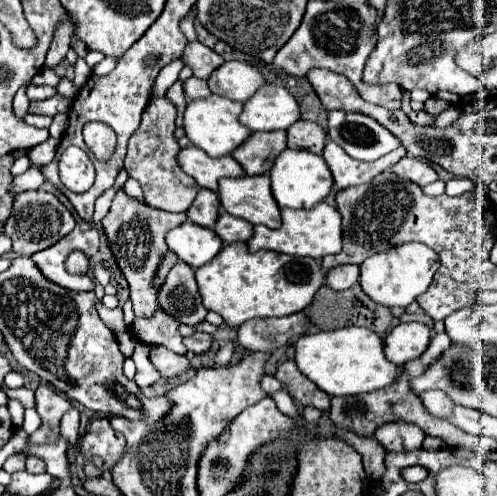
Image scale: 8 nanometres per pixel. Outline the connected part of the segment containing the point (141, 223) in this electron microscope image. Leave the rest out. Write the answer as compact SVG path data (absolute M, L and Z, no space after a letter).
M119 188L109 214L101 220L109 248L115 256L115 262L119 266L119 270L123 272L125 280L129 282L129 290L131 290L131 302L133 302L133 310L137 318L151 318L151 314L155 314L157 306L157 288L155 288L155 274L159 268L159 262L163 260L163 256L167 254L167 244L165 244L165 234L167 230L183 224L187 220L185 212L181 214L169 214L165 210L157 210L147 206L145 202L139 202L131 196L127 196L125 188Z

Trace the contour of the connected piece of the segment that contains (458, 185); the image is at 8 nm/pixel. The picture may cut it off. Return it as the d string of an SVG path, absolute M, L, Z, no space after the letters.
M453 178L453 180L449 180L447 186L445 186L445 194L447 194L447 196L459 196L459 194L471 190L471 186L473 186L471 180L465 180L465 178Z

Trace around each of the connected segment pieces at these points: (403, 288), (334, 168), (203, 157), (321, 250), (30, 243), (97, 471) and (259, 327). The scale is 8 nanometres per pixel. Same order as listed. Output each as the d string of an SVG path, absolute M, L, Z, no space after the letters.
M419 242L401 244L387 252L373 254L361 264L361 288L375 304L383 304L387 308L395 306L405 308L429 288L437 268L439 268L439 256L435 250Z
M329 140L325 150L323 150L323 158L325 158L325 162L327 162L327 166L329 166L331 174L333 174L337 190L345 190L345 188L351 188L351 186L371 182L373 176L389 170L405 154L407 154L407 150L401 146L401 148L393 150L393 152L389 152L389 154L385 154L379 160L359 162L359 160L353 160L351 156L347 156L345 150L341 146L337 146L333 140Z
M189 146L189 148L181 148L177 154L177 162L181 166L181 170L185 174L189 174L191 178L195 178L195 182L201 188L207 190L217 190L217 180L227 176L227 174L245 174L243 168L231 158L211 158L207 156L203 150Z
M319 202L319 206L311 210L287 210L281 208L281 228L271 230L267 226L253 226L255 234L251 236L251 242L247 242L247 248L251 252L257 250L273 250L273 252L283 252L291 256L309 256L315 260L321 260L323 256L329 254L339 254L341 250L341 216L339 212L325 204Z
M33 190L33 192L23 192L15 196L11 218L7 218L3 228L5 228L5 234L13 240L13 252L17 256L31 256L59 242L63 236L67 236L75 228L75 224L77 222L73 214L53 194L43 190Z
M97 418L91 422L89 432L81 438L81 456L85 460L85 478L95 480L101 478L101 468L93 466L91 458L99 456L103 460L103 470L109 470L123 458L125 440L121 440L121 434L111 434L109 418Z
M303 312L283 318L255 318L237 328L237 342L247 350L273 352L293 336L303 334L309 328L309 320Z

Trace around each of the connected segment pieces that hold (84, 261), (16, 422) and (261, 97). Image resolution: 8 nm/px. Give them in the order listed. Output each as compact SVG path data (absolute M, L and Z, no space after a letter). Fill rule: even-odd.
M75 250L67 256L65 266L67 266L67 272L71 272L71 274L87 274L89 272L89 258L85 254L79 254L79 250Z
M9 400L7 408L9 408L9 414L11 414L11 422L13 422L13 426L19 428L19 426L23 424L23 412L25 412L25 408L23 408L21 402L17 402L17 400Z
M263 84L245 104L239 122L251 132L285 130L299 120L299 106L293 94L279 84Z

